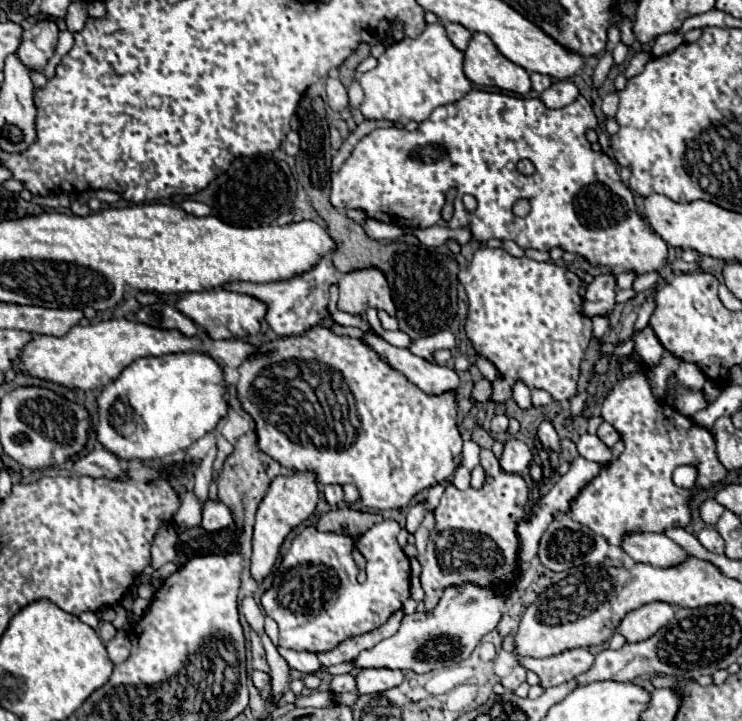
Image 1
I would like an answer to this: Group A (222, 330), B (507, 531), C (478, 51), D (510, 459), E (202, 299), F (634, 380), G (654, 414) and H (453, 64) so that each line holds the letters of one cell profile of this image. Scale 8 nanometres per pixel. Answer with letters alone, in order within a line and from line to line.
A E
B
C
D
F G
H

